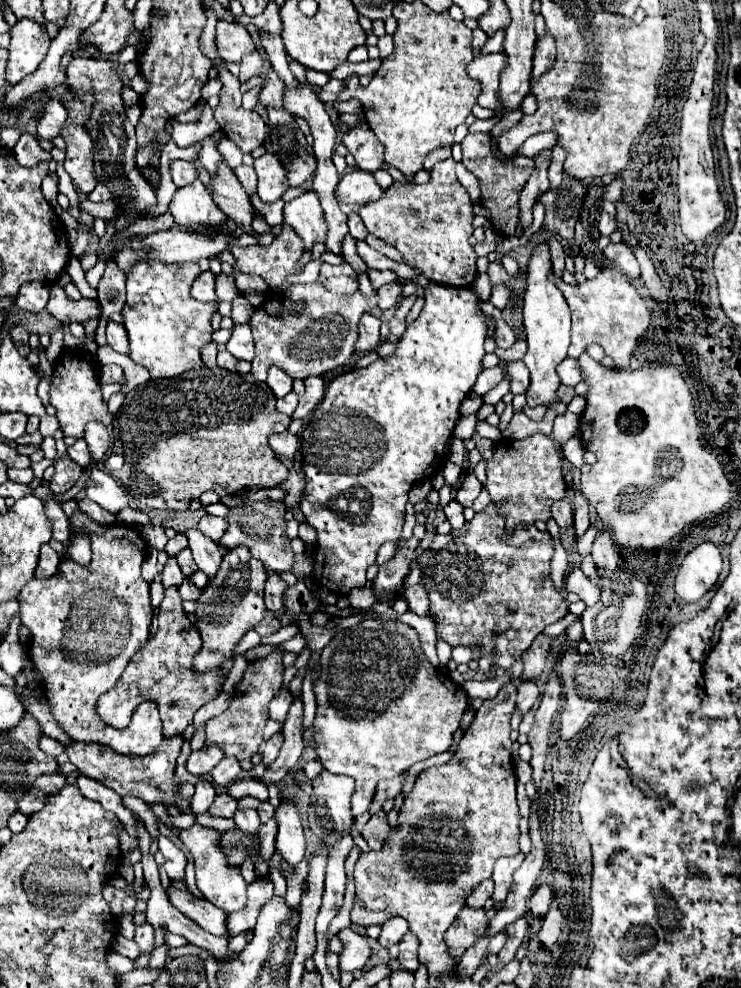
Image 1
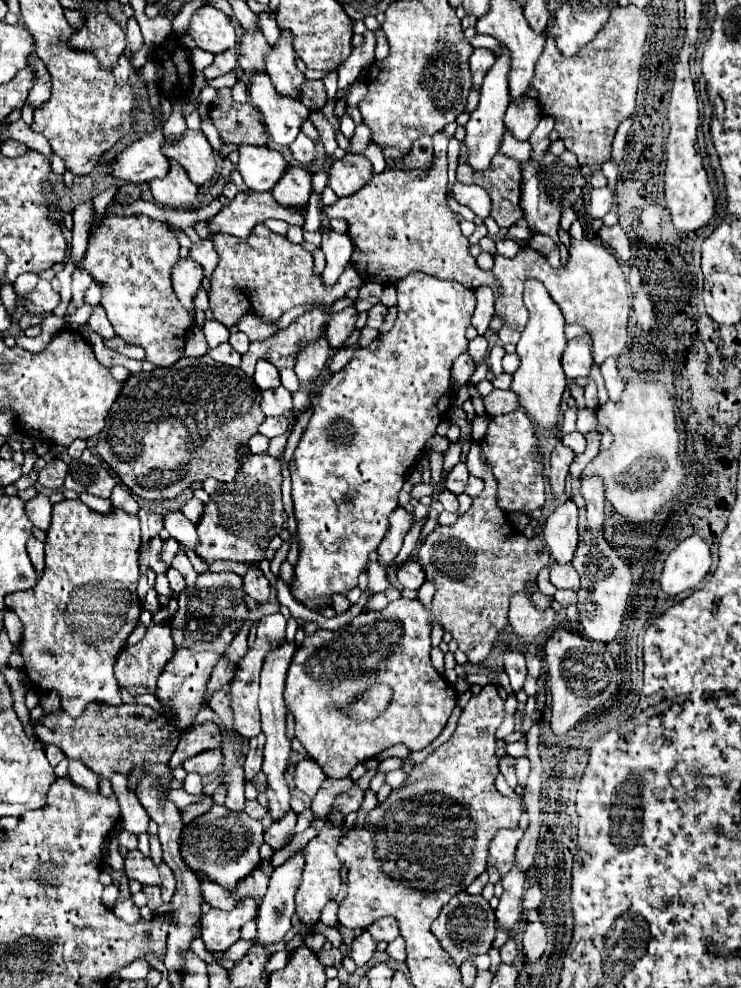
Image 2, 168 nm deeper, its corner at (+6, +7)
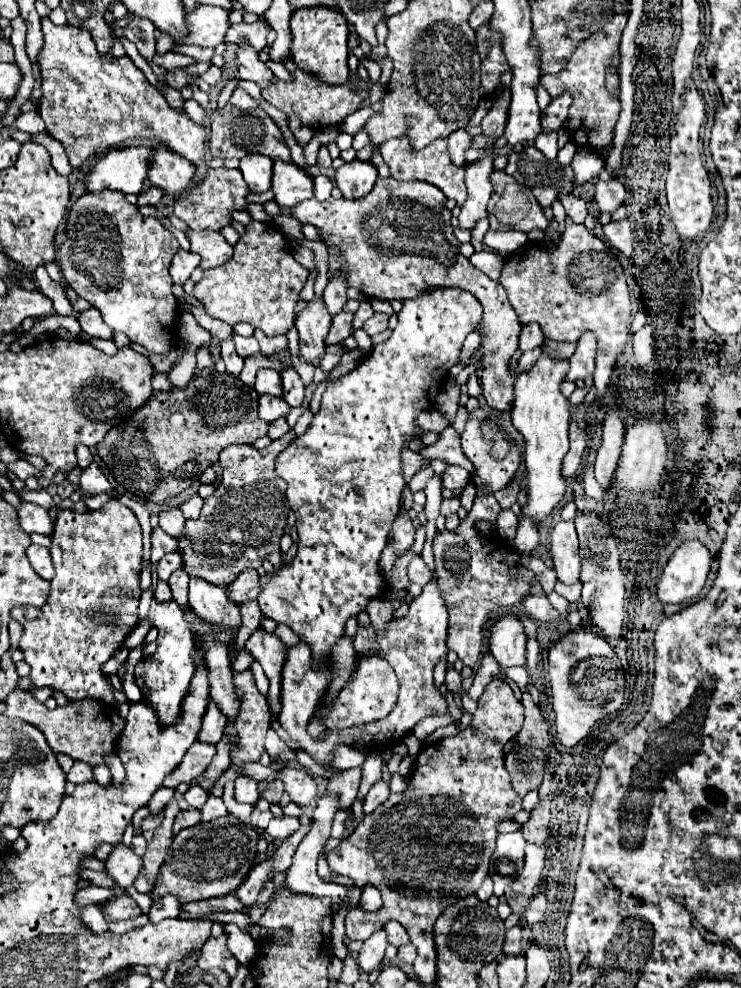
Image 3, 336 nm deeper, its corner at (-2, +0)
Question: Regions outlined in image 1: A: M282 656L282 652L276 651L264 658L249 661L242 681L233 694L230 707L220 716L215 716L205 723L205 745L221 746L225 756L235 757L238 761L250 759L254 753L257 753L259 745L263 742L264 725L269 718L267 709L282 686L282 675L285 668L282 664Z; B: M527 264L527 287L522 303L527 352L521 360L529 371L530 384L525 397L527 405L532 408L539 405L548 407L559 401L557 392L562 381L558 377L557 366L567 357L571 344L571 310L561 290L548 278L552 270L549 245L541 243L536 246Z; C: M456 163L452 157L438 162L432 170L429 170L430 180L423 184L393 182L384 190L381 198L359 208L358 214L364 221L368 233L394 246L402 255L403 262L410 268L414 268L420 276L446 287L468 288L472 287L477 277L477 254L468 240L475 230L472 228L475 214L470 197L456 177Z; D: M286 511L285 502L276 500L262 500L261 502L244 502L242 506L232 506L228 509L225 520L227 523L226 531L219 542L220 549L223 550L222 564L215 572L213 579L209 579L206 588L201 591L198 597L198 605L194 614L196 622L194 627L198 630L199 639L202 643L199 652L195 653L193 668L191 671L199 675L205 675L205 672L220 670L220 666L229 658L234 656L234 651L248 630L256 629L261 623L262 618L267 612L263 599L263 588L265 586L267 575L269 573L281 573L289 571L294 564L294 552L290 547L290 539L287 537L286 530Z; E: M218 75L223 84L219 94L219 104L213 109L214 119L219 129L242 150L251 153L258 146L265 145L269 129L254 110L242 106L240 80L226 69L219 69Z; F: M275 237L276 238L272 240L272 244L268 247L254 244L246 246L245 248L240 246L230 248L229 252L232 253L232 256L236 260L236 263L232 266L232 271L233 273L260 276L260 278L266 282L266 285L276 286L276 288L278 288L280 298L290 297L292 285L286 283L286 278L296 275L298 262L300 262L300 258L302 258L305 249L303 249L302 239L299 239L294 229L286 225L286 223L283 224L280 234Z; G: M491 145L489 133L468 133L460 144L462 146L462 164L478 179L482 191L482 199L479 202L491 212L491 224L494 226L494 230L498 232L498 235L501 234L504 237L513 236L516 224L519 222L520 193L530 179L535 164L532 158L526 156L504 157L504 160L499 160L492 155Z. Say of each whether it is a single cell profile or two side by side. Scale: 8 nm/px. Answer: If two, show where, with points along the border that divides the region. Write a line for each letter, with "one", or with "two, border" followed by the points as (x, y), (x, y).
A: one
B: one
C: one
D: two, border (224, 552), (238, 546), (243, 546), (249, 555), (257, 559), (268, 573)
E: one
F: one
G: one

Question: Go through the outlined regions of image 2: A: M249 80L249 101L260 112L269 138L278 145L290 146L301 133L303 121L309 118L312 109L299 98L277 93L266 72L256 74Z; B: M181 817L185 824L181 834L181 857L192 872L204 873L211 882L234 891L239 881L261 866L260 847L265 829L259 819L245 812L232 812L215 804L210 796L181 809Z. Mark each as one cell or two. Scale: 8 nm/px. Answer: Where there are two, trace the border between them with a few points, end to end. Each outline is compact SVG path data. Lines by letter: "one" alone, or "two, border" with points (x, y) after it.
A: one
B: two, border (214, 803), (206, 812), (185, 824)

